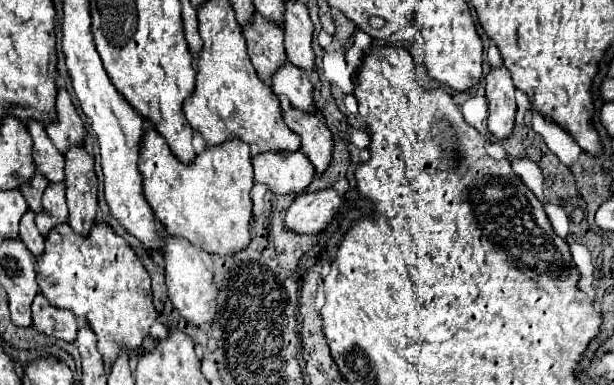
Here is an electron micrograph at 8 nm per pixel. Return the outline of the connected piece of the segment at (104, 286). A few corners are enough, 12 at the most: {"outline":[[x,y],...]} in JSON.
{"outline":[[103,222],[55,226],[37,260],[49,304],[97,334],[107,368],[143,350],[151,280]]}

